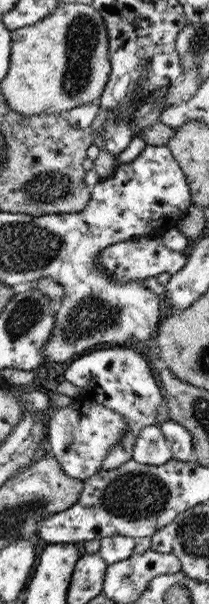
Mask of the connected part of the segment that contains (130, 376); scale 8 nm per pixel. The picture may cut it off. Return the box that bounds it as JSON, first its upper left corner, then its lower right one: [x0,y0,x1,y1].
[63,346,164,471]

